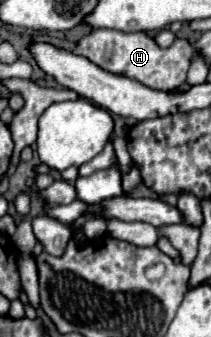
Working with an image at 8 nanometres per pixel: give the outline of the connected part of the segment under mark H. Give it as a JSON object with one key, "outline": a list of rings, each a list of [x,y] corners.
{"outline":[[[92,30],[88,36],[84,36],[78,42],[74,52],[88,58],[90,62],[94,62],[96,66],[100,66],[106,72],[138,80],[150,88],[172,90],[186,82],[192,46],[188,40],[178,38],[178,40],[174,40],[174,44],[170,48],[160,48],[156,44],[156,40],[152,36],[148,36],[146,32],[124,34],[124,32],[116,32],[116,30]]]}

